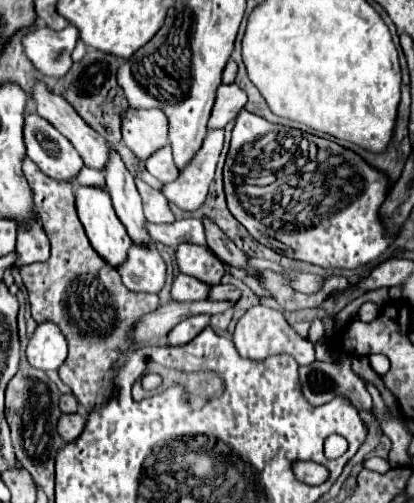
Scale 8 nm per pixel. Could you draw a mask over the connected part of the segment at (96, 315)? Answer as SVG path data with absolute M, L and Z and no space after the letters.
M30 158L24 160L24 176L32 188L36 212L42 216L42 228L50 240L52 256L42 264L20 268L20 276L28 290L32 318L38 324L48 320L60 326L60 332L68 342L68 358L58 374L62 382L72 388L84 414L90 414L100 398L106 374L120 354L132 346L132 342L128 342L128 330L132 330L144 314L158 308L158 296L130 292L122 284L120 274L92 250L76 216L72 184L48 178L34 162L30 162Z

